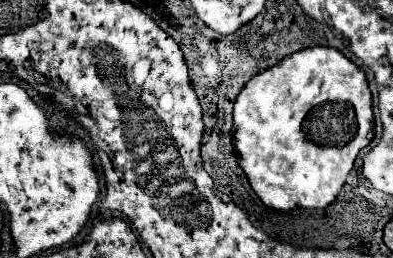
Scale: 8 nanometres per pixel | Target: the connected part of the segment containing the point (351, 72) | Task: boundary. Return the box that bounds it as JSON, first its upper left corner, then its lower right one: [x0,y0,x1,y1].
[233,46,375,210]

